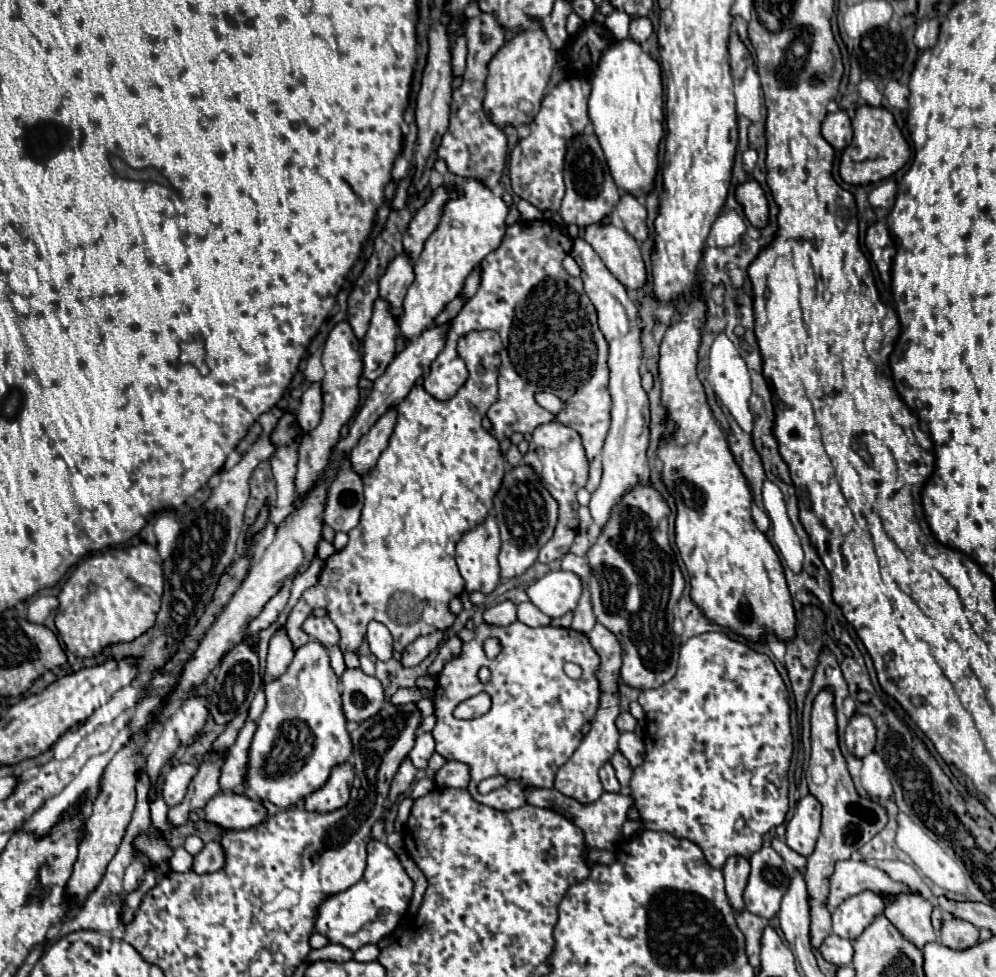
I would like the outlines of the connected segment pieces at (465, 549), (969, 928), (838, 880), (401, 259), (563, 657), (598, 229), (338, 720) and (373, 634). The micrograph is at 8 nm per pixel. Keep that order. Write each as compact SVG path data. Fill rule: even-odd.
M486 517L476 529L468 531L456 547L456 563L466 581L466 591L490 595L500 581L498 567L500 533L494 517Z
M952 919L952 921L944 921L942 925L942 943L950 949L970 949L972 945L976 945L978 939L978 929L962 919Z
M854 859L838 861L832 881L830 881L830 895L828 895L830 911L836 909L840 901L852 895L858 895L866 889L878 893L880 897L908 893L908 887L904 883L892 881L890 875L878 867L872 867L864 861L854 861Z
M402 253L388 265L384 277L380 279L380 297L388 301L390 313L394 317L400 317L402 301L412 281L414 281L414 263L406 253Z
M514 621L508 627L496 627L496 625L480 623L474 633L476 633L476 637L472 641L464 643L460 655L450 659L438 675L438 685L436 685L434 699L432 699L434 701L434 715L436 715L436 725L432 729L432 737L436 741L436 753L440 753L448 761L456 759L456 761L466 763L470 767L468 793L478 803L488 805L488 807L498 809L498 811L514 811L514 809L520 809L526 805L524 793L528 787L552 789L556 771L572 757L572 753L580 745L584 723L588 723L600 707L600 695L602 693L600 693L600 681L596 679L596 673L600 669L600 657L592 649L592 645L584 633L578 633L574 629L564 629L564 627L546 625L546 627L534 629L534 627L528 627L520 621ZM488 637L498 637L502 643L502 651L494 659L488 659L484 649L482 649L484 639L488 639ZM568 661L582 667L582 677L578 681L572 681L564 673L562 667ZM480 667L490 669L490 681L488 683L482 683L478 679ZM480 691L486 691L492 697L492 707L486 715L472 719L472 721L452 717L452 711L460 701L464 701L472 695L478 695ZM494 775L506 777L506 783L500 789L490 791L488 795L480 795L476 791L476 785L482 779L494 777Z
M608 219L604 225L586 227L583 238L596 249L608 271L626 289L640 289L646 285L646 267L640 245L624 229L618 229Z
M308 641L296 649L294 661L288 671L266 685L266 709L258 719L258 729L254 733L252 745L248 749L248 769L244 775L244 793L254 801L270 801L276 807L288 809L296 805L306 795L314 793L328 781L334 765L344 763L352 753L350 735L346 731L346 717L340 705L340 679L330 667L328 651L318 641Z
M370 621L368 623L368 631L366 631L366 639L370 643L370 651L380 661L388 661L392 657L392 635L382 623Z

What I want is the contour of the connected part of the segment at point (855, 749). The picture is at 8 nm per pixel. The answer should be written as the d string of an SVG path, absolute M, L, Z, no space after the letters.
M854 715L846 727L846 747L856 757L862 759L874 751L876 743L876 727L870 717Z

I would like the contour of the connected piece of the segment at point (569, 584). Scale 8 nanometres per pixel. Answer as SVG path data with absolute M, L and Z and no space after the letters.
M550 571L528 587L530 601L552 619L574 611L580 595L582 581L572 571Z

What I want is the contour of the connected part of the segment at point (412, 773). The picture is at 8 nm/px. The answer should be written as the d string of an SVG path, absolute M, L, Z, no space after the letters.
M406 757L406 759L400 763L400 769L398 769L398 773L396 773L394 779L392 779L392 787L390 787L390 795L388 795L388 807L398 799L398 795L402 795L404 791L408 791L408 787L410 787L412 781L416 779L416 773L418 773L418 769L416 769L414 763L410 761L410 757Z

